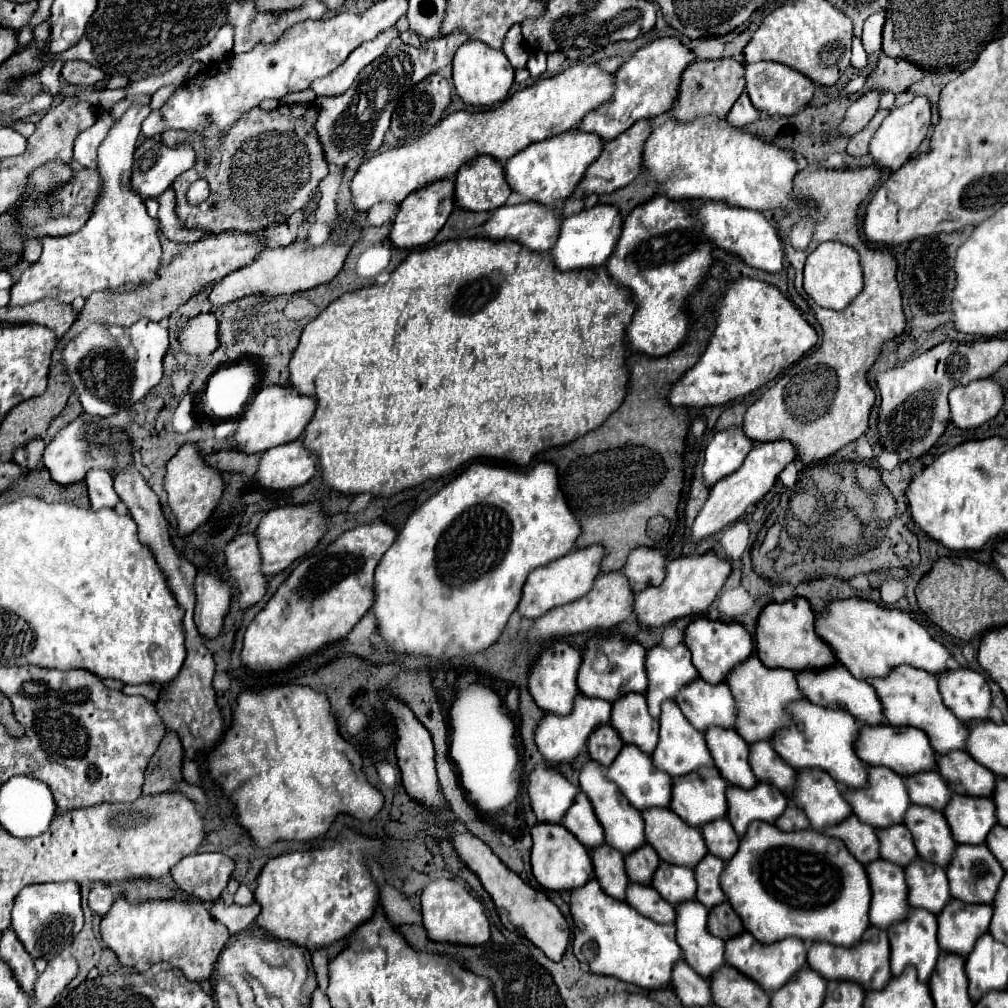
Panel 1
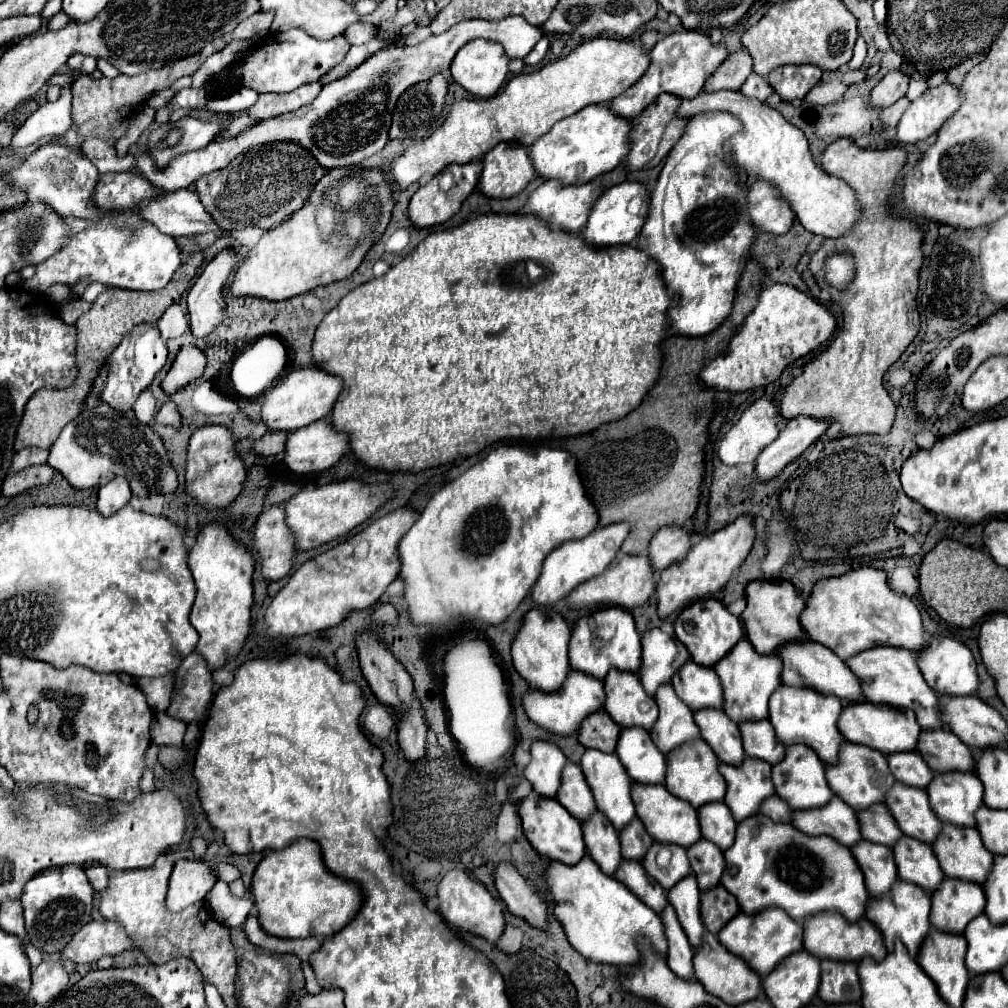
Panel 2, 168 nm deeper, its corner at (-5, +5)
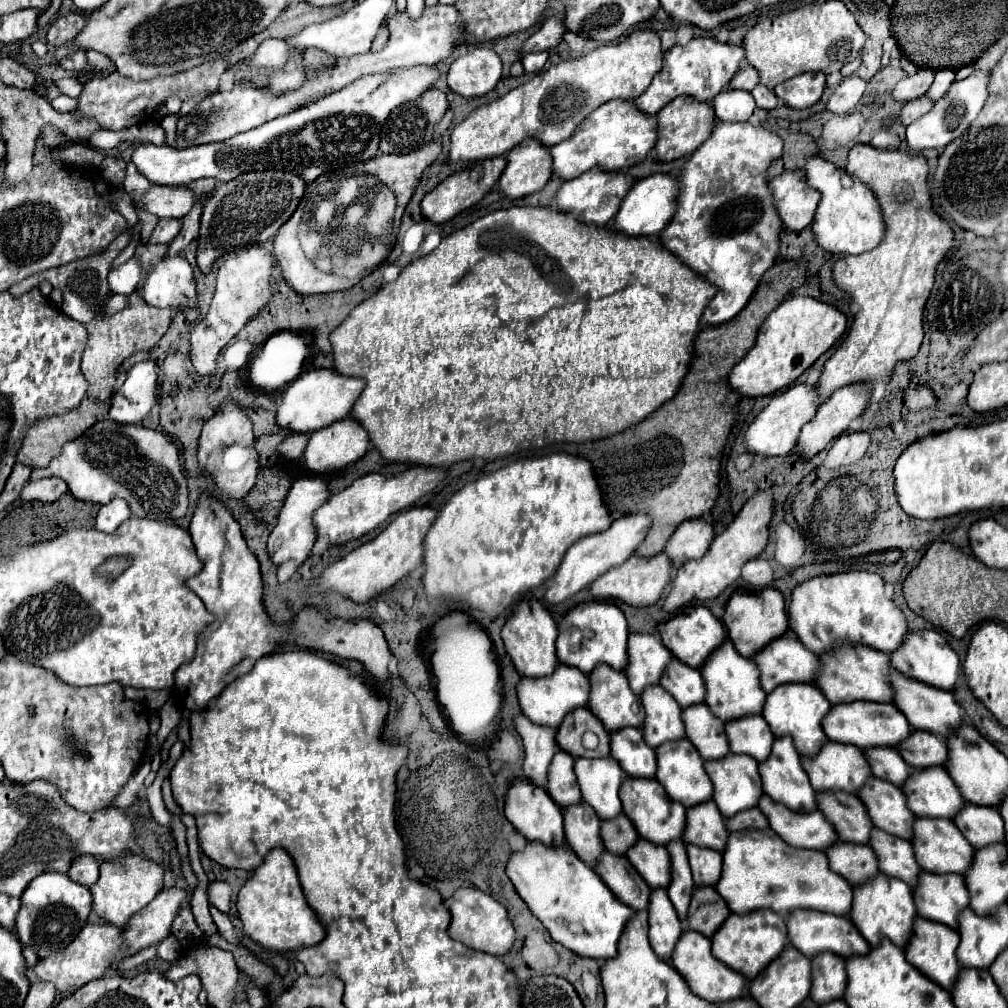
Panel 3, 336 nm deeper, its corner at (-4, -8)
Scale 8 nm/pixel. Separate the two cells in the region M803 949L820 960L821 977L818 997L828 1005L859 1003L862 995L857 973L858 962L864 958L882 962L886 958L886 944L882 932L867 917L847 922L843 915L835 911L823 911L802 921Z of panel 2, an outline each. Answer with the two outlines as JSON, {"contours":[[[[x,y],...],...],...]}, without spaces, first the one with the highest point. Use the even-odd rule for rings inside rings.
{"contours":[[[[823,911],[805,918],[802,926],[803,949],[819,960],[862,962],[864,958],[872,958],[873,961],[882,962],[882,959],[887,956],[888,951],[883,942],[882,932],[867,917],[857,919],[855,922],[847,922],[843,915],[835,911]]],[[[820,960],[818,997],[828,1005],[859,1003],[862,995],[857,973],[858,962]]]]}

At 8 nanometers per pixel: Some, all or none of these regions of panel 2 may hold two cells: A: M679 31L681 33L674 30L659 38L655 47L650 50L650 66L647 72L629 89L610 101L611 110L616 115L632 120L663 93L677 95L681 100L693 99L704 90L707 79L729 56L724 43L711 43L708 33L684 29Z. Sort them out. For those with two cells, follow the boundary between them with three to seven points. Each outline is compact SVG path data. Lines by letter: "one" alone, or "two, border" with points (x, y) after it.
A: one

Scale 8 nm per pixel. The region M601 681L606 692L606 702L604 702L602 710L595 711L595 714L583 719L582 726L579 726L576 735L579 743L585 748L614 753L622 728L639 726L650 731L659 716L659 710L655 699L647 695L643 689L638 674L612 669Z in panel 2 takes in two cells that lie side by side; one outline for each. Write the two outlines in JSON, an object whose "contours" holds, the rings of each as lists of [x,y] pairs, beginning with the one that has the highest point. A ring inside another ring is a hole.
{"contours":[[[[612,669],[601,681],[606,692],[602,710],[621,728],[639,726],[650,731],[659,716],[658,705],[643,689],[638,674]]],[[[599,710],[583,719],[576,735],[579,743],[585,748],[614,753],[621,729],[605,710]]]]}

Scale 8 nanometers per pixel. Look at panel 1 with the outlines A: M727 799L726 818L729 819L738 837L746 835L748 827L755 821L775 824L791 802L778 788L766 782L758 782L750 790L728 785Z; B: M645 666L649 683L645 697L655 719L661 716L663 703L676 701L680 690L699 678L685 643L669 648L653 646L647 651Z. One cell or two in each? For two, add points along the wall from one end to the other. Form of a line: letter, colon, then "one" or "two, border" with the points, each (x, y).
A: one
B: one

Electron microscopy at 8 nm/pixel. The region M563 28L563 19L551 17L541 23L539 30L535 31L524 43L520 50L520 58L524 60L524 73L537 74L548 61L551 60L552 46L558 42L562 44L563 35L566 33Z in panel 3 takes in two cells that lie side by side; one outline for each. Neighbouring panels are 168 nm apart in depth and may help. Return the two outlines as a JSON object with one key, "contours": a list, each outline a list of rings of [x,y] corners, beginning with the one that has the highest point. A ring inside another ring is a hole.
{"contours":[[[[551,17],[541,23],[539,30],[535,31],[524,43],[520,50],[520,58],[525,59],[525,56],[533,52],[552,51],[552,46],[556,46],[558,42],[562,44],[563,35],[566,33],[566,28],[563,28],[563,19]]],[[[550,51],[533,52],[526,55],[523,63],[524,73],[537,74],[541,72],[544,65],[551,60],[548,55],[551,55]]]]}

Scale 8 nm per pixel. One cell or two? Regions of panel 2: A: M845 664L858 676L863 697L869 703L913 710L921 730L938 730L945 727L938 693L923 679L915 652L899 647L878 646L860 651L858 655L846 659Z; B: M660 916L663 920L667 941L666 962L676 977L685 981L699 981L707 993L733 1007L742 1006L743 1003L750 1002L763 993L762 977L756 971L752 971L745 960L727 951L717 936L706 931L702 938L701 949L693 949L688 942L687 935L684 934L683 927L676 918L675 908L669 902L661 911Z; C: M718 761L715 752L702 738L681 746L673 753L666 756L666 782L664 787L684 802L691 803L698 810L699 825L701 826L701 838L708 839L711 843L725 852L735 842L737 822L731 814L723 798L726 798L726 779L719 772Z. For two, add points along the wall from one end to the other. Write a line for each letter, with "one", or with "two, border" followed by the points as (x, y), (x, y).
A: one
B: two, border (694, 949), (691, 956), (694, 979)
C: two, border (721, 802), (707, 802), (697, 809)

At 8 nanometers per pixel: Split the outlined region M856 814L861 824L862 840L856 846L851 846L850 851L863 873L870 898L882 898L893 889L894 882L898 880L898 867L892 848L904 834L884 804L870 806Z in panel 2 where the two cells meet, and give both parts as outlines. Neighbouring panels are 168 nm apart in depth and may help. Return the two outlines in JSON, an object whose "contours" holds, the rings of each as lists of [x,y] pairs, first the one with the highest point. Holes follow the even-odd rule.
{"contours":[[[[884,804],[870,806],[856,814],[861,824],[862,839],[866,841],[894,848],[895,843],[904,835],[895,823],[894,815]]],[[[862,839],[850,851],[863,873],[870,898],[885,897],[898,880],[892,848]]]]}

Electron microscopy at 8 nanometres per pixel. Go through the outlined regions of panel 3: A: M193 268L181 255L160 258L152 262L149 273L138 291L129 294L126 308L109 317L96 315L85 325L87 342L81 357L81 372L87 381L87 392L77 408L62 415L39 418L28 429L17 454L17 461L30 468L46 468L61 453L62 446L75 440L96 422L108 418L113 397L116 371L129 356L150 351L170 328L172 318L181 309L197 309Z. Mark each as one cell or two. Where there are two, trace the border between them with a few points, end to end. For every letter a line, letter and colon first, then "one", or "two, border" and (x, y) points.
A: two, border (139, 291), (140, 296), (151, 306), (160, 308), (176, 306), (179, 309)

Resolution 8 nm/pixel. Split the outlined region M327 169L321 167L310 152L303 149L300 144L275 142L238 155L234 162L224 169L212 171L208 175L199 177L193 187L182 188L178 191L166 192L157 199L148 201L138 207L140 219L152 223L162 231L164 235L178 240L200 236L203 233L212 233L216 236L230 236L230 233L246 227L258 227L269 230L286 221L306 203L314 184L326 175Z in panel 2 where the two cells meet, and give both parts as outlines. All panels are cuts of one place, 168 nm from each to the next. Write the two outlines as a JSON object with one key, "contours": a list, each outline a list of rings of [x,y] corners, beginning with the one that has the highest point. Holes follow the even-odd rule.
{"contours":[[[[275,142],[251,148],[224,169],[202,175],[195,181],[193,189],[222,230],[230,233],[246,227],[269,230],[301,209],[314,184],[327,172],[300,144]]],[[[193,187],[166,192],[163,196],[140,205],[138,210],[142,221],[146,220],[148,223],[152,223],[164,235],[178,240],[185,237],[200,236],[203,233],[212,233],[216,236],[230,236],[230,232],[219,228],[211,215],[207,213]]]]}

